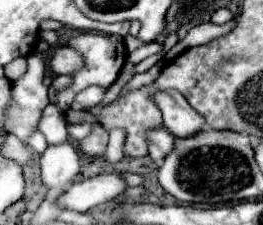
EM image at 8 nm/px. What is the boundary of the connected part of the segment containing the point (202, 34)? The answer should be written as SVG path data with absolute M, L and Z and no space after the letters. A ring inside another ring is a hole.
M231 20L231 22L223 24L223 26L217 26L217 24L211 24L211 22L205 22L205 24L197 26L197 28L191 28L191 30L187 32L187 36L185 36L183 40L179 40L179 42L173 46L173 50L171 50L165 58L167 58L167 60L171 60L171 58L179 56L181 52L185 52L185 50L187 50L187 48L191 48L191 46L207 44L207 42L211 42L213 38L227 34L233 26L235 26L235 22Z

